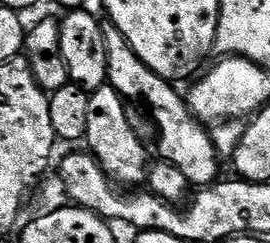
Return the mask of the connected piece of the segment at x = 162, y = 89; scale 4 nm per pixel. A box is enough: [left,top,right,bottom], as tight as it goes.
[103,20,222,187]

